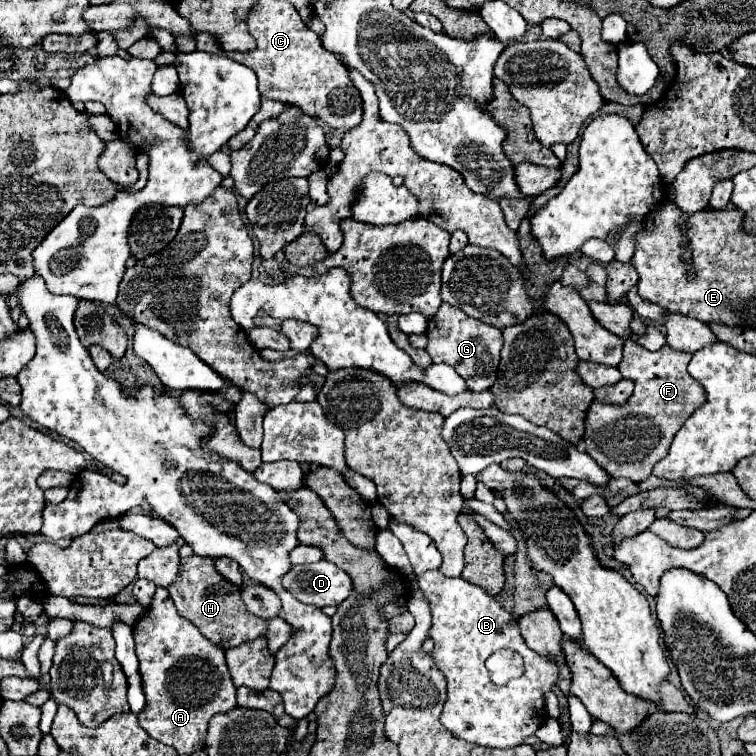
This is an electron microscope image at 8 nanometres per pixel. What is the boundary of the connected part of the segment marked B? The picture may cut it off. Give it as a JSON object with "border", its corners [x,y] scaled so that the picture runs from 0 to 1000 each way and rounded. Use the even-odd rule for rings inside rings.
{"border":[[[565,755],[552,763],[554,779],[570,798],[570,840],[575,856],[567,864],[578,885],[591,898],[591,925],[583,940],[583,956],[604,978],[642,988],[681,988],[726,951],[721,940],[721,919],[739,901],[739,882],[731,872],[700,858],[687,840],[679,813],[665,806],[636,776],[618,771],[612,763],[591,766],[583,755]],[[655,858],[681,858],[694,872],[694,890],[671,906],[655,906],[642,885],[644,869]]]}

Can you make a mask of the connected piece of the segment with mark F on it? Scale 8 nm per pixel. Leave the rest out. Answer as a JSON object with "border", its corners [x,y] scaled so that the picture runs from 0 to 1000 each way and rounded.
{"border":[[[827,451],[819,491],[840,507],[840,517],[824,536],[782,538],[774,552],[774,597],[808,628],[835,636],[851,636],[861,628],[869,610],[882,602],[888,581],[906,554],[933,530],[933,515],[909,493],[911,467],[896,467],[877,456],[872,464],[856,464],[840,451]]]}

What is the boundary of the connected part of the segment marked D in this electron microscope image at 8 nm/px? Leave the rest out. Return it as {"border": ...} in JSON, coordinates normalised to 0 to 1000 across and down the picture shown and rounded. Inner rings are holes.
{"border":[[[435,742],[390,747],[374,761],[372,771],[396,795],[417,803],[448,800],[467,782],[464,763]]]}

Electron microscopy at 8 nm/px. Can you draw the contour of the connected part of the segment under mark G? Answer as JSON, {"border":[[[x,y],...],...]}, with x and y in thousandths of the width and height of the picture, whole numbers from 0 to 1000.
{"border":[[[583,401],[578,417],[567,422],[565,430],[565,467],[570,470],[573,480],[591,480],[597,483],[618,507],[618,515],[623,517],[642,517],[655,507],[657,499],[657,483],[660,483],[660,464],[665,456],[663,435],[636,427],[634,422],[626,422],[607,411],[604,406],[594,401]]]}

